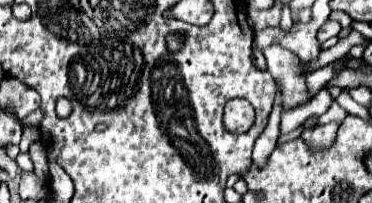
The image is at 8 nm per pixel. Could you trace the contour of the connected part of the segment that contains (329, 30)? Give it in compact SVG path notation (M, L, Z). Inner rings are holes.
M327 20L327 22L321 26L321 30L319 30L317 38L319 38L321 42L325 42L327 38L331 38L331 36L337 36L337 34L339 34L339 30L341 30L341 26L339 26L337 22L333 22L333 20Z

